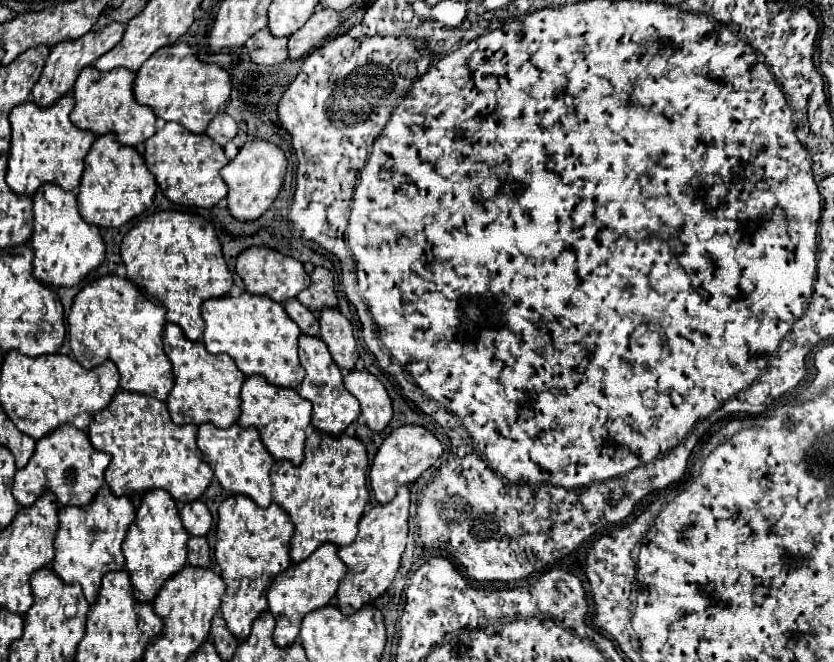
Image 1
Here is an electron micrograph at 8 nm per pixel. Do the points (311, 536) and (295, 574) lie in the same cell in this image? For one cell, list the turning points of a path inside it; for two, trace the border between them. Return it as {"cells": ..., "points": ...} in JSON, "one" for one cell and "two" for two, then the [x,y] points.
{"cells":"two","points":[[291,562],[299,563],[304,561],[324,543],[333,543],[339,548]]}

